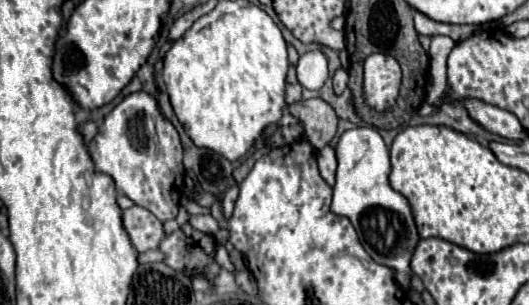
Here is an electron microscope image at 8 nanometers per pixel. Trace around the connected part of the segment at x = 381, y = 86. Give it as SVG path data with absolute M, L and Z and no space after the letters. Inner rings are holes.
M371 53L365 59L365 101L369 107L383 111L393 107L401 85L399 61L387 53Z

